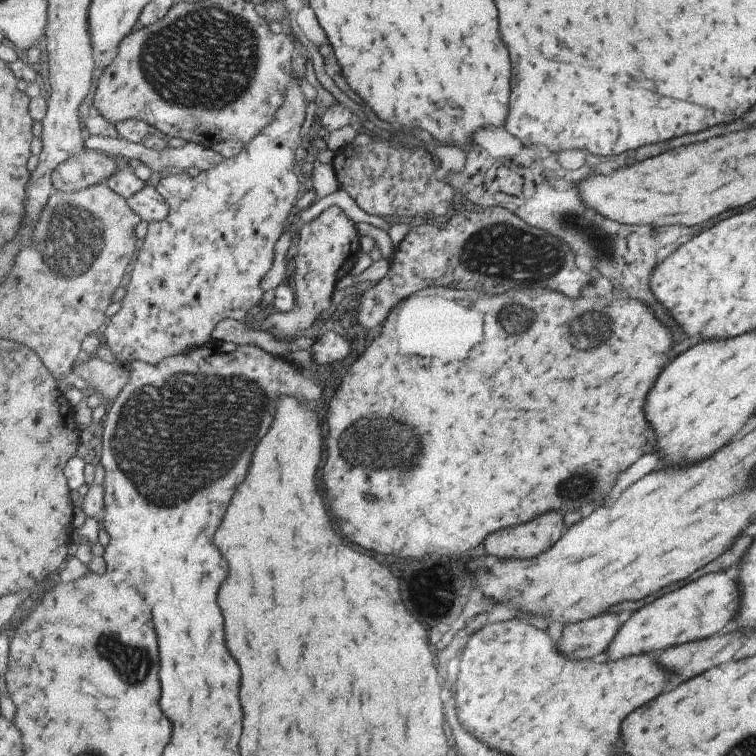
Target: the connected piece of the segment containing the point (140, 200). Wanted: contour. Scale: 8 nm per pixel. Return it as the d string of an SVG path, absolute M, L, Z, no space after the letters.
M145 186L135 196L128 198L128 203L138 215L141 215L142 220L148 223L161 222L170 213L169 203L155 186Z

